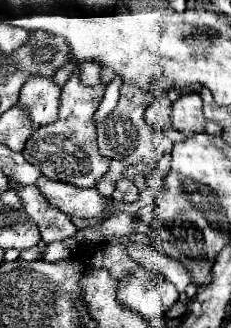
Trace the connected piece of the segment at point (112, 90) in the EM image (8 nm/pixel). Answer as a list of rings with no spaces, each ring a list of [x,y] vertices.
[[[114,77],[114,79],[106,85],[104,99],[102,99],[102,103],[100,103],[100,109],[96,111],[96,123],[100,123],[104,117],[108,117],[108,115],[112,113],[112,109],[116,107],[120,85],[122,85],[122,79],[120,79],[120,77]]]

